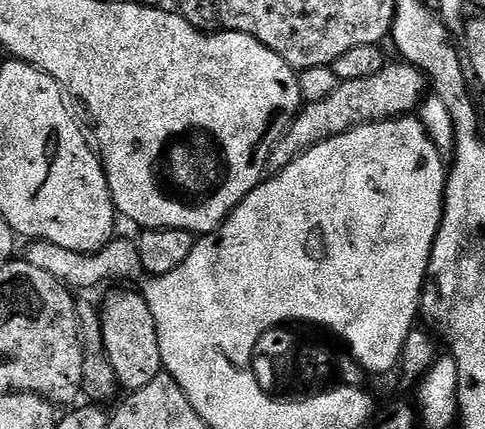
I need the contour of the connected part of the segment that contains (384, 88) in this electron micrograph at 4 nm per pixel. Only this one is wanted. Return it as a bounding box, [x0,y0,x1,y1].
[266,60,425,171]

